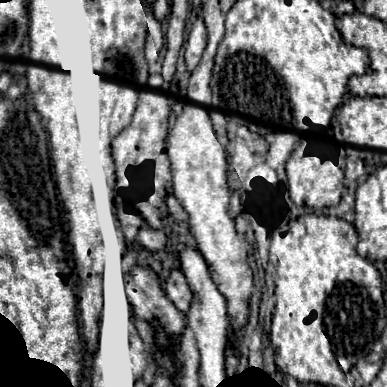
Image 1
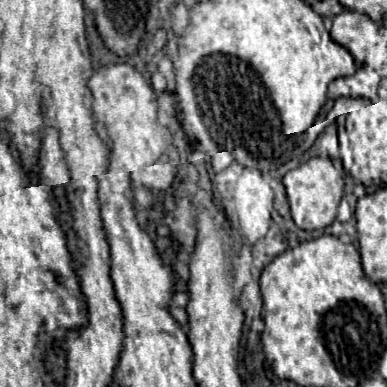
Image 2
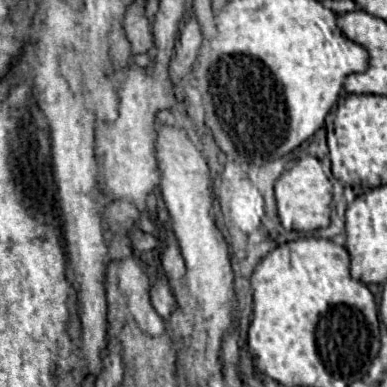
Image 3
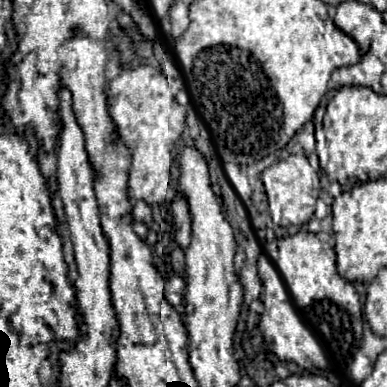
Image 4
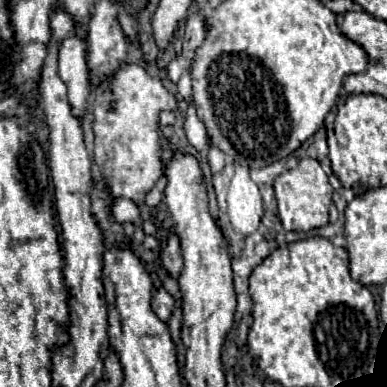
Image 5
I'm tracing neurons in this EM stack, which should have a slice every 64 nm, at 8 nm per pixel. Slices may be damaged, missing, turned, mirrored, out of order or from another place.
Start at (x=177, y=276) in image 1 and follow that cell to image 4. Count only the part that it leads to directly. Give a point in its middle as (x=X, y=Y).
(x=174, y=288)

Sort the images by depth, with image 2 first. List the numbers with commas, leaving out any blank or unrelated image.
2, 4, 5, 3, 1

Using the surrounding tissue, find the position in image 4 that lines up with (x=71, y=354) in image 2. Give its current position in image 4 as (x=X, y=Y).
(x=66, y=366)

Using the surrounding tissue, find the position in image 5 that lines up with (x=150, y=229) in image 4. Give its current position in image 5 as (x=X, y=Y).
(x=138, y=223)

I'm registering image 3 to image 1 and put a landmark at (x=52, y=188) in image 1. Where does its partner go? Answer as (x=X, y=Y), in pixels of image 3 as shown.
(x=56, y=187)

